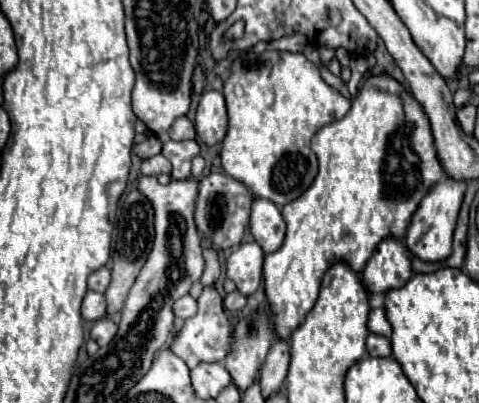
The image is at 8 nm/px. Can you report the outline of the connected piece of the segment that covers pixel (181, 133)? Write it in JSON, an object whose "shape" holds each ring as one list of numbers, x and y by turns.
{"shape":[[179,117,173,127,171,127,171,137,173,139,193,139,195,137,195,127,187,117]]}

